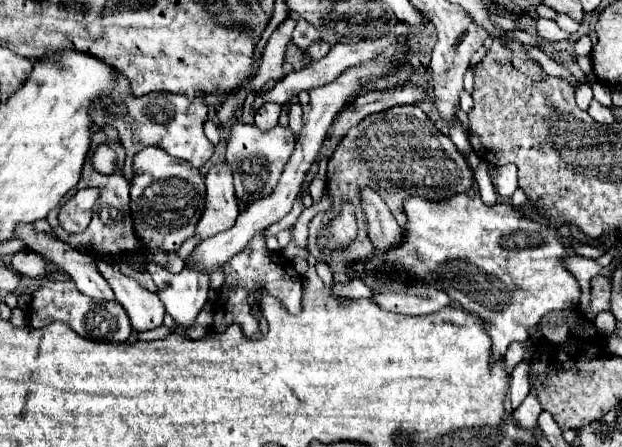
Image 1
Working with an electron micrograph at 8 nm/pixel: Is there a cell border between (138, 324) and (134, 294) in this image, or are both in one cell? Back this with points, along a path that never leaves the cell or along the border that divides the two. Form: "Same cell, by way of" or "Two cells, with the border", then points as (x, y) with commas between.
Same cell, by way of (138, 309)

